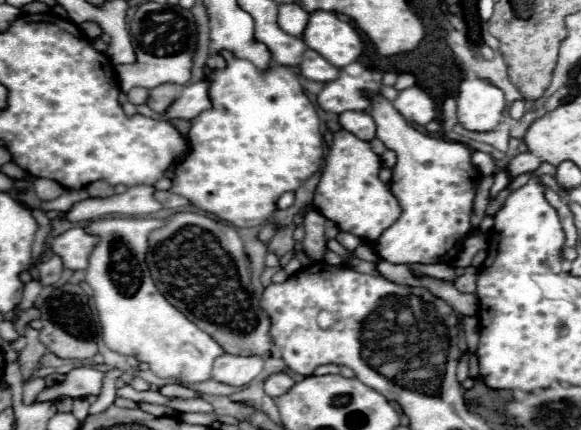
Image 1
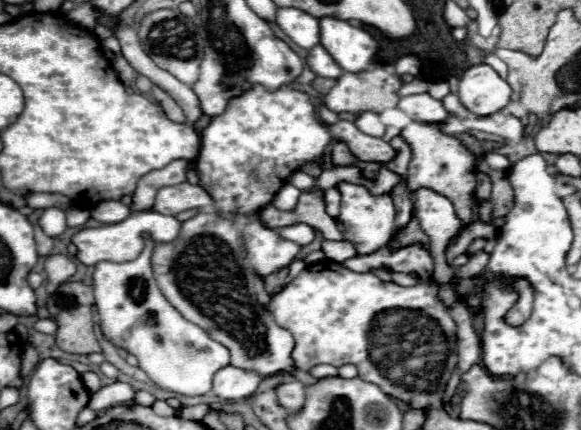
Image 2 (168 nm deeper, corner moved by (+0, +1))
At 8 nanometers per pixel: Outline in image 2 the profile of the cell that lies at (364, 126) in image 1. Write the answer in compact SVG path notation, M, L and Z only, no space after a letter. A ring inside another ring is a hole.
M362 113L358 119L356 119L356 127L362 131L362 133L366 133L366 135L372 135L372 137L382 137L384 135L384 131L386 131L386 127L384 127L384 123L380 121L380 117L378 117L378 113Z

